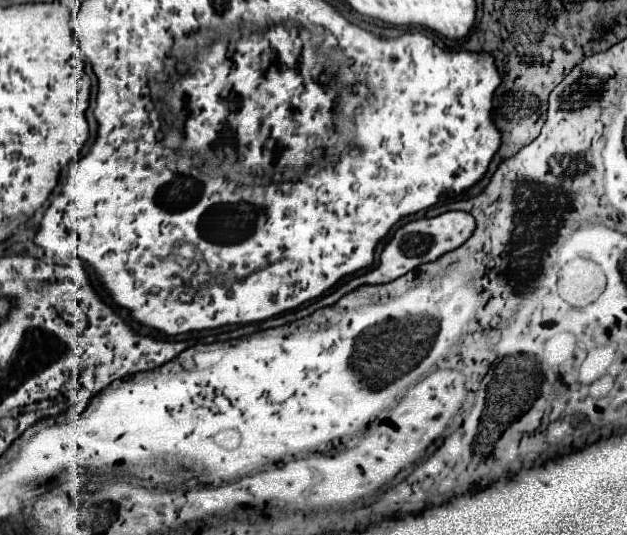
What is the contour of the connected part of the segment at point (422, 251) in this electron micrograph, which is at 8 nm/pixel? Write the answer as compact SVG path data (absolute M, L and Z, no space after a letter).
M448 211L448 213L442 213L438 217L432 217L432 219L416 219L416 221L410 221L406 225L402 225L394 237L390 239L390 243L384 247L382 255L380 255L380 265L364 275L358 275L354 279L350 279L348 283L336 287L330 295L324 297L326 301L326 307L336 303L342 295L362 287L362 285L384 285L384 283L390 283L402 275L406 275L408 271L424 265L424 263L430 263L430 261L436 261L438 257L442 257L444 253L450 253L454 249L458 249L460 245L464 245L466 239L472 237L474 233L474 217L470 213L464 213L464 211Z

